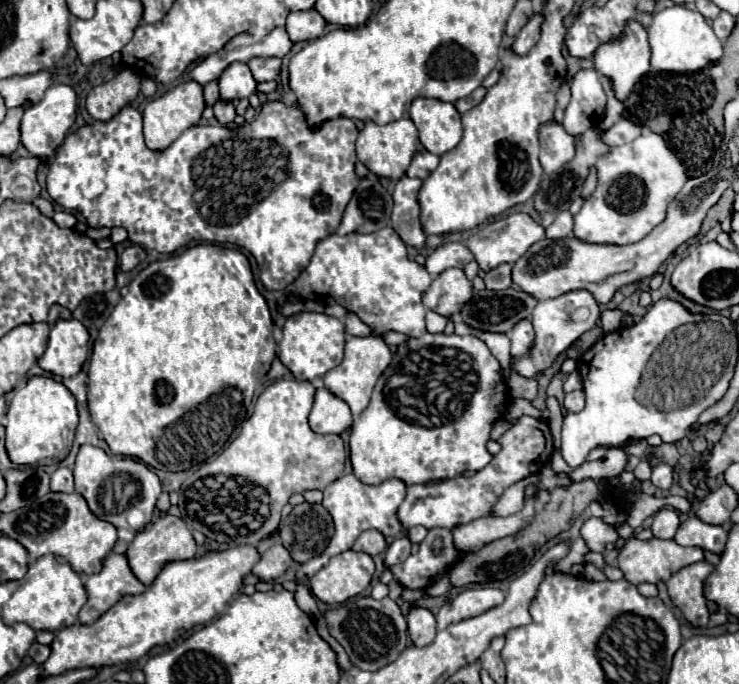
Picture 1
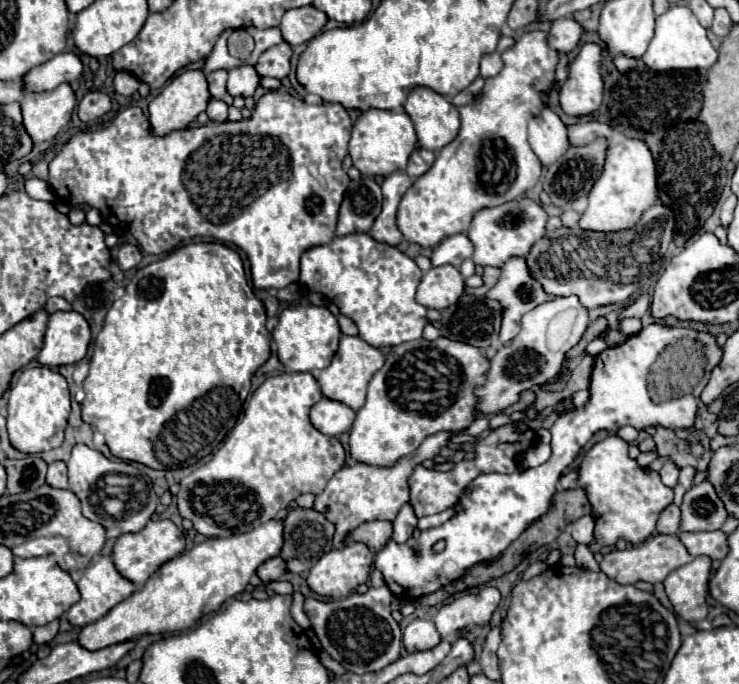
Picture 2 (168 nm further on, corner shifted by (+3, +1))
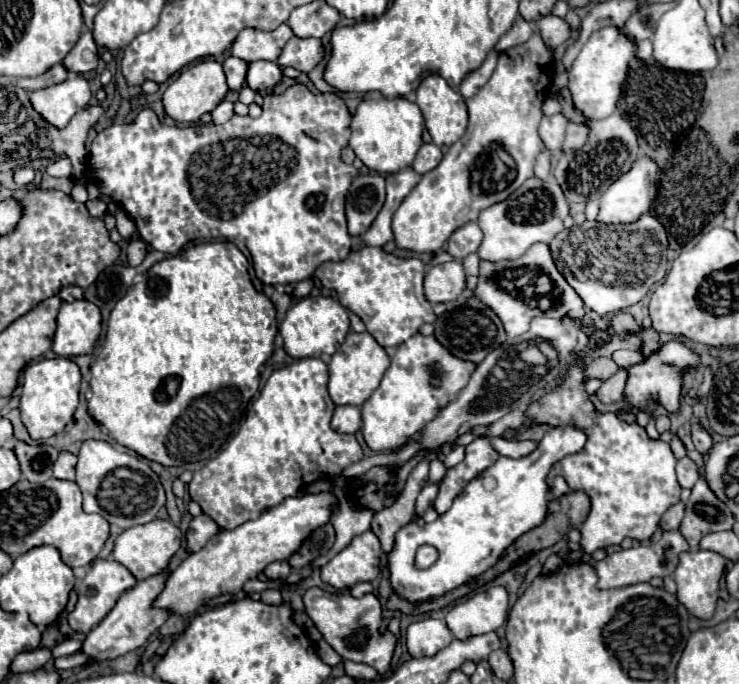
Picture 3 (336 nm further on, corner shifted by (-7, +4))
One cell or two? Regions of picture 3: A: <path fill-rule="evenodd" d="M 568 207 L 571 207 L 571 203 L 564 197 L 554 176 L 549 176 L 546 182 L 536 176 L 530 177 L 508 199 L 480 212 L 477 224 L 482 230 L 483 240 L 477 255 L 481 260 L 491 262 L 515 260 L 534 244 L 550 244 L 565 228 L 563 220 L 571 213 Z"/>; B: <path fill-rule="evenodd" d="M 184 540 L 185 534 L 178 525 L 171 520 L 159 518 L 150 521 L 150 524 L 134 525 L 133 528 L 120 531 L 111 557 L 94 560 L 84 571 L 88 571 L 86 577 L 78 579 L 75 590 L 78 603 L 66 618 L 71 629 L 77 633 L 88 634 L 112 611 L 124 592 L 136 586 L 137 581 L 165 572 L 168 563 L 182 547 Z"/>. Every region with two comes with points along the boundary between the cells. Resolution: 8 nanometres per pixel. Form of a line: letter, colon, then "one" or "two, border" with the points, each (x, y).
A: one
B: two, border (110, 557), (119, 562), (137, 580)

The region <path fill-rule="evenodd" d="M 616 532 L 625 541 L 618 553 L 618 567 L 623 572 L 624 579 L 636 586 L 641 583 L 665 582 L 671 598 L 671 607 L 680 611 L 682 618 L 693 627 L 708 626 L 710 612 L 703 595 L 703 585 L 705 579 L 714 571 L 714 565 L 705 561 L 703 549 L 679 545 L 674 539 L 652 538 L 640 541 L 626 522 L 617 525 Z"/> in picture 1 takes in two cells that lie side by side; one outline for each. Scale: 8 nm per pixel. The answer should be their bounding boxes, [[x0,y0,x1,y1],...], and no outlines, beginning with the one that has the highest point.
[[616,522,705,586],[666,561,714,627]]

